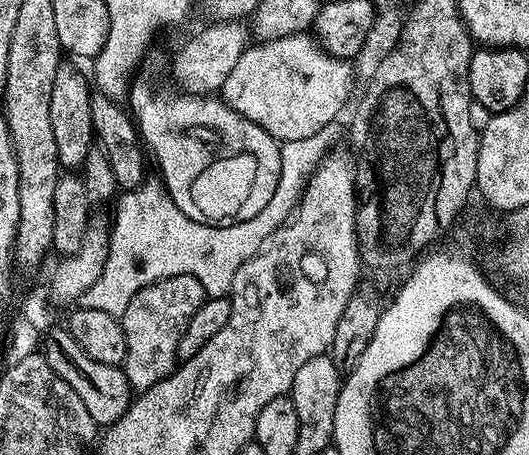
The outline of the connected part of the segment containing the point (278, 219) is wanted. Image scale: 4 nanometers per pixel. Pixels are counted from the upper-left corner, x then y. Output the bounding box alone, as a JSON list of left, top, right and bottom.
[80,126,335,317]

